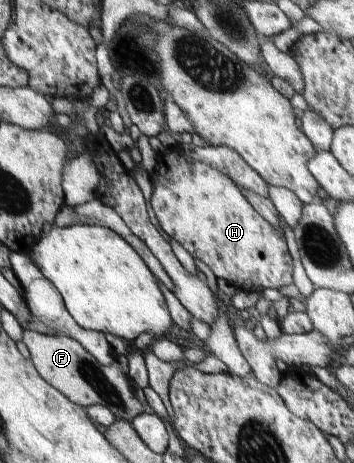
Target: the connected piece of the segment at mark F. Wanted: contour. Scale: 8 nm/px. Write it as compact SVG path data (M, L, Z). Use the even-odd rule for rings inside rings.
M23 329L23 343L27 345L27 349L30 351L30 358L32 359L34 366L38 368L39 375L43 376L50 384L54 385L63 395L67 396L67 399L79 404L81 407L88 408L99 404L109 408L109 411L113 413L117 420L125 420L131 422L132 419L138 417L141 411L147 409L141 409L141 403L139 399L133 395L131 391L131 383L129 383L129 389L127 389L127 360L117 358L113 363L103 365L98 359L95 359L91 352L88 352L86 348L79 343L78 340L69 336L61 335L47 335L32 330Z

